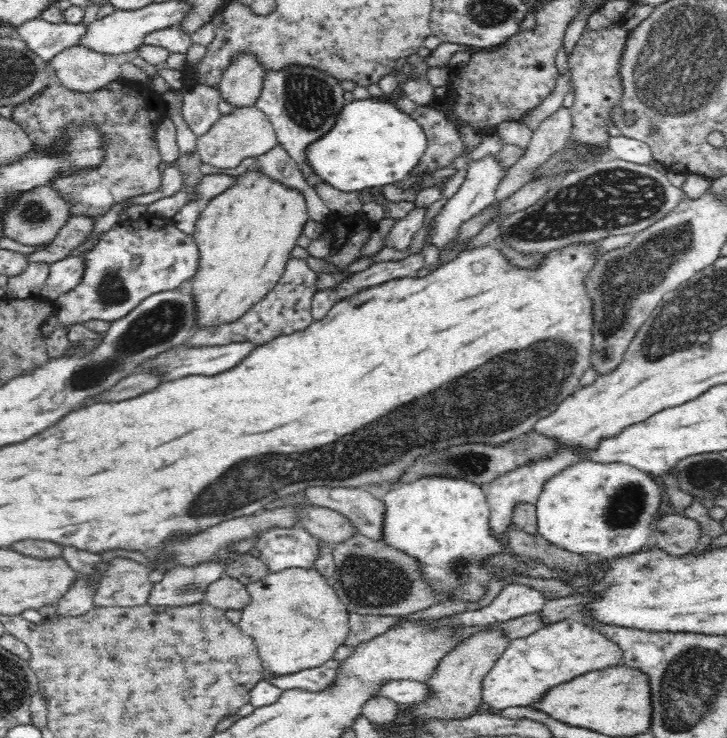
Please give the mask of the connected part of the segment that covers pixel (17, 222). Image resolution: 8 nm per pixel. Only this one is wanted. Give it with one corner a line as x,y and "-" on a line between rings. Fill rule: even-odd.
36,187
29,193
24,193
3,216
3,235
14,238
28,246
49,245
58,231
72,216
70,205
62,195
50,187

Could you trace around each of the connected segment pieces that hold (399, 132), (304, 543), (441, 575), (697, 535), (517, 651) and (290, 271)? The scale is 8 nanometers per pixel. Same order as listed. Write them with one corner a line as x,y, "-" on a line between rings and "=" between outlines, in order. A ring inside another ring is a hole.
360,99
345,104
336,124
307,148
310,171
342,192
365,194
387,184
404,182
419,164
427,148
420,124
394,107
394,99
=
272,528
266,534
240,543
239,552
248,553
252,546
260,550
259,560
269,573
292,568
314,567
318,559
317,540
304,528
=
428,474
391,485
383,501
386,505
383,542
424,565
424,577
436,592
449,592
453,598
478,602
484,596
484,586
488,585
490,577
507,576
507,572
488,570
481,564
491,554
513,554
513,550
491,534
490,506
483,488
474,480
449,474
=
672,514
656,522
651,542
662,551
680,558
698,548
703,534
697,520
684,514
=
564,619
525,638
512,639
502,656
483,678
481,699
485,708
530,707
539,703
552,687
570,682
587,672
622,663
622,652
614,642
578,619
=
288,259
285,271
276,286
268,292
264,300
257,302
241,319
225,325
197,329
186,342
189,346
224,346
230,343
254,343
260,346
280,335
289,335
304,330
314,320
310,307
314,298
316,273
308,267
304,259

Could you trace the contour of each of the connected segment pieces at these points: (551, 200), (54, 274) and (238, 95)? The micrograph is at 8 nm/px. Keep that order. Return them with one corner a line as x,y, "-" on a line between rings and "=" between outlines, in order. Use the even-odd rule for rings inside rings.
610,158
604,161
590,162
579,170
572,171
554,182
549,191
538,202
524,210
512,213
501,226
503,242
522,254
540,256
550,250
558,250
566,244
576,242
598,242
608,236
620,234
637,234
646,230
651,224
664,218
678,200
687,198
680,187
674,187
666,175
649,168
647,165
636,165
=
83,254
70,255
50,265
49,275
38,297
55,302
61,295
78,286
85,271
=
252,53
234,56
218,85
222,99
237,108
254,106
262,91
265,72
265,68

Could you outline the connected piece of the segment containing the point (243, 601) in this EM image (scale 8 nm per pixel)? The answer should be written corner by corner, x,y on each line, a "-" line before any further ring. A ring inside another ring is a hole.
221,575
207,586
204,601
223,611
242,610
252,602
252,595
242,581

